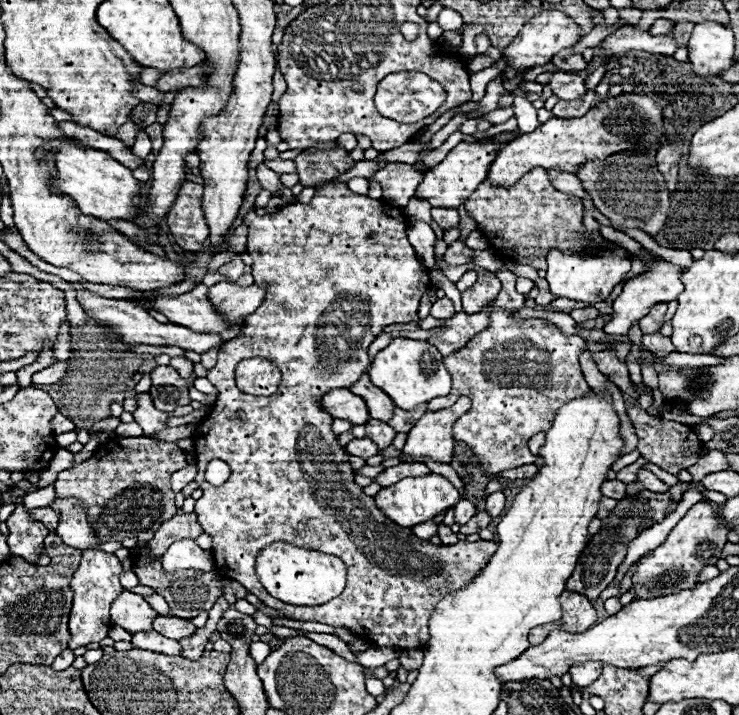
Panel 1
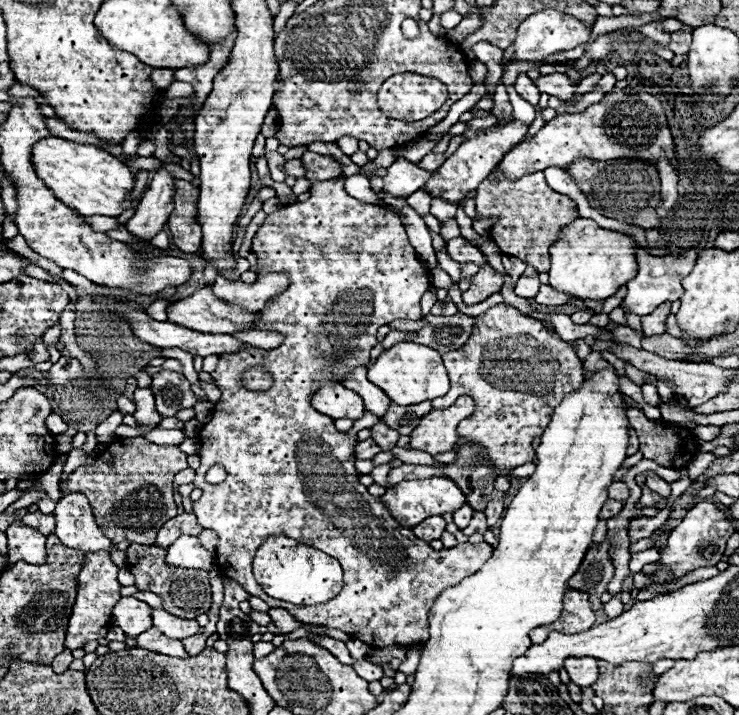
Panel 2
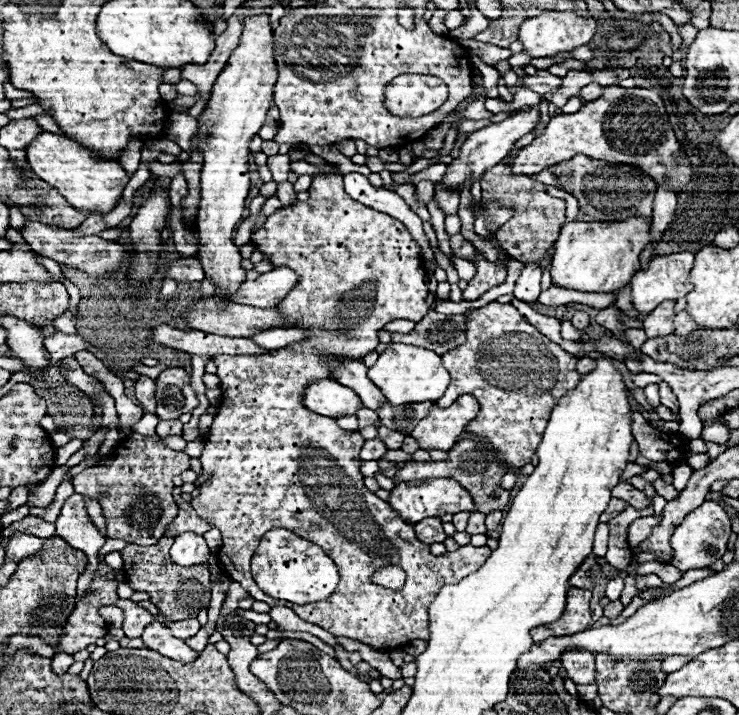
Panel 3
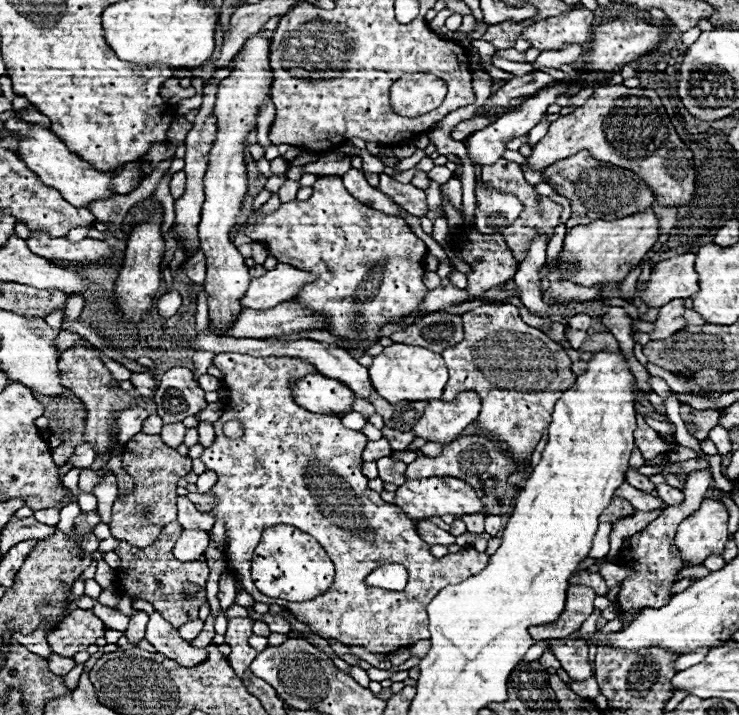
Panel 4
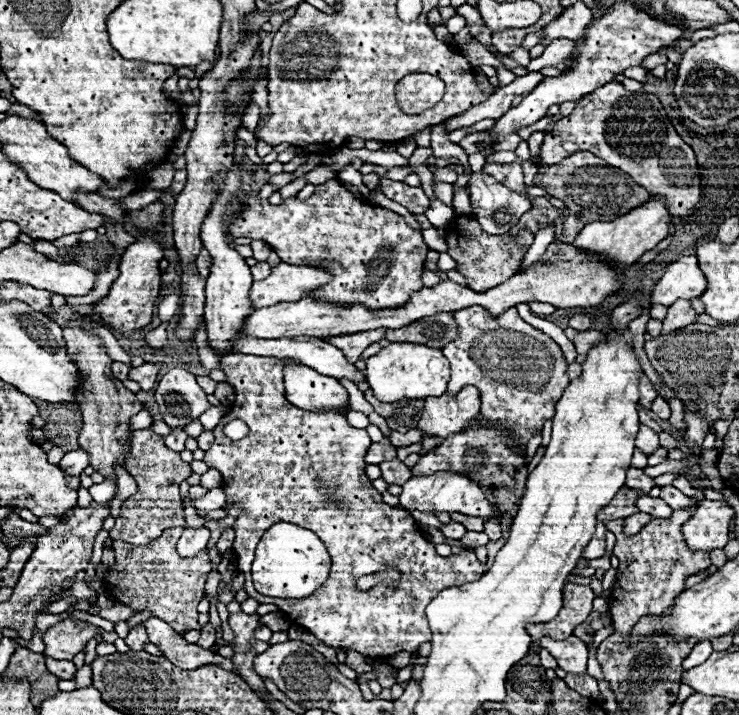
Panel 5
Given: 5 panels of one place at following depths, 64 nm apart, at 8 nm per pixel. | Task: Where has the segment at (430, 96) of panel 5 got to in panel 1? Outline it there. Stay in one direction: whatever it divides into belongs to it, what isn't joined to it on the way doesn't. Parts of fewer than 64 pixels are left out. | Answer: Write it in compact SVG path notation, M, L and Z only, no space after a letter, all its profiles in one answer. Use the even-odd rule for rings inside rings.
M394 72L388 74L378 84L374 104L376 110L386 118L394 118L398 122L418 122L428 114L432 114L442 104L442 88L438 86L436 80L432 80L422 72Z

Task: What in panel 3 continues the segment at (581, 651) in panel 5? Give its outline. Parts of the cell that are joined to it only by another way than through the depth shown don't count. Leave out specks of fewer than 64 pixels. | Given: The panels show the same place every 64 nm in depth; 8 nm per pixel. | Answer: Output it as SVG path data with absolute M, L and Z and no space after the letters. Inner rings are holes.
M568 650L560 658L566 674L576 684L592 684L596 680L596 668L594 668L594 654L580 652L580 650Z

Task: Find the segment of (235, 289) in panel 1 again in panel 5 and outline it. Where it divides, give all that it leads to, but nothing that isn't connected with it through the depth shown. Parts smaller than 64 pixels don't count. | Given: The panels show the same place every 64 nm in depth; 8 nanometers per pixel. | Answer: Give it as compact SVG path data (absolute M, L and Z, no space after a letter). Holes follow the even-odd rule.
M280 262L264 280L254 280L250 288L252 308L266 308L280 302L296 302L310 290L320 288L330 280L330 274L314 266L294 266Z

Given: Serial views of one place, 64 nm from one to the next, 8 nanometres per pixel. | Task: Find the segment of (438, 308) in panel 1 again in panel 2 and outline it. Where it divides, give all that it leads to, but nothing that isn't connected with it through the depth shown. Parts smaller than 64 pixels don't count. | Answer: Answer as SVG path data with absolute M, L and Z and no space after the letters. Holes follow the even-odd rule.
M447 297L445 300L438 300L430 312L435 316L452 316L458 312L458 308L450 297Z

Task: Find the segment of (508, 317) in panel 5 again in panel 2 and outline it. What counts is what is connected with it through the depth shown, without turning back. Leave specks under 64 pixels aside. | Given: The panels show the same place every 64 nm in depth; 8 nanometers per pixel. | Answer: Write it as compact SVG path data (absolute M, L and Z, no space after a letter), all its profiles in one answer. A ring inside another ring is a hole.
M496 304L488 312L480 314L470 340L460 350L452 350L442 358L452 386L446 396L442 396L440 400L432 400L432 408L442 410L452 406L458 396L472 396L474 414L462 420L456 432L460 438L468 438L468 442L480 444L488 452L488 460L492 460L492 466L504 472L536 460L532 440L540 436L548 426L556 404L560 404L564 396L576 392L576 388L582 388L584 384L582 362L578 360L574 346L570 342L564 342L556 332L548 332L540 320L528 318L506 304Z

